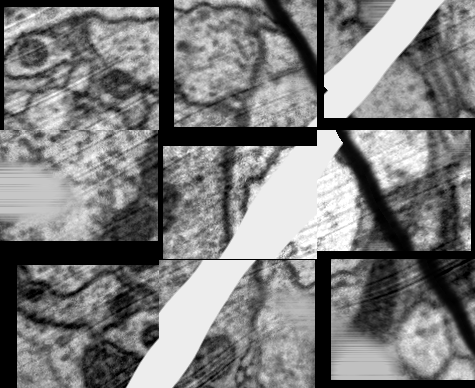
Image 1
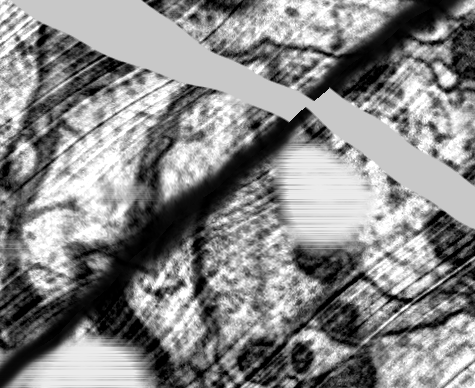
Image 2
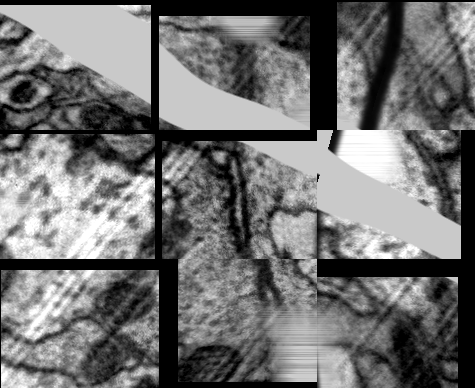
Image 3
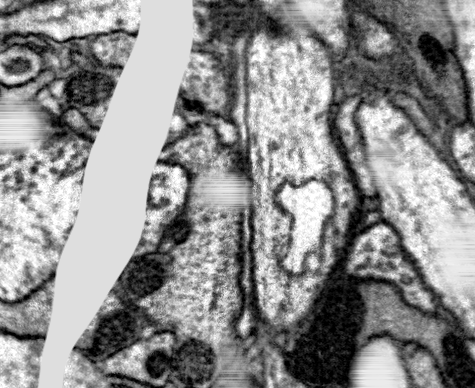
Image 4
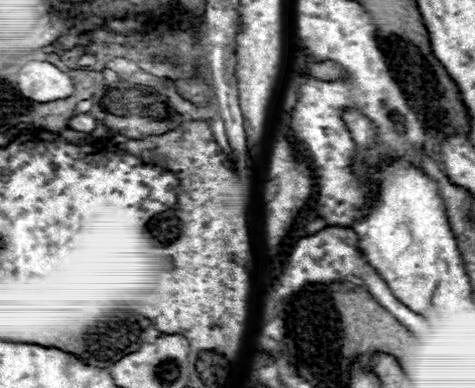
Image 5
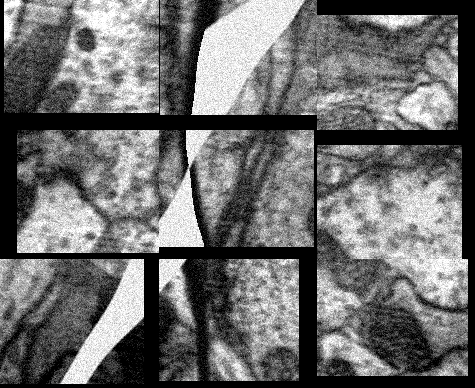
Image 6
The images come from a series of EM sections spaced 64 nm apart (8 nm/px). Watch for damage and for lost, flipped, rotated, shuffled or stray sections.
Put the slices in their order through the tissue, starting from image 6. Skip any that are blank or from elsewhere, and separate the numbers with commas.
6, 5, 4, 3, 2, 1

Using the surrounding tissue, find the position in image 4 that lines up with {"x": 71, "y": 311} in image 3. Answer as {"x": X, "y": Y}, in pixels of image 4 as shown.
{"x": 42, "y": 266}

